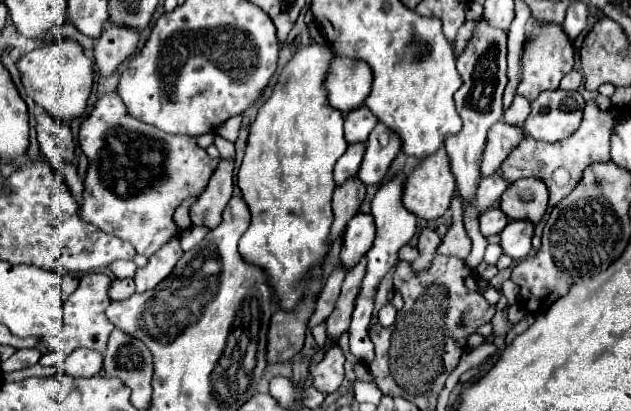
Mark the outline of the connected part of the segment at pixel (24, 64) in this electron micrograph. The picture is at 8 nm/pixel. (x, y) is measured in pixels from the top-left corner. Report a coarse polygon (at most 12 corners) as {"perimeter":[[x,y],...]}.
{"perimeter":[[74,40],[20,58],[26,94],[60,124],[84,114],[92,60]]}

